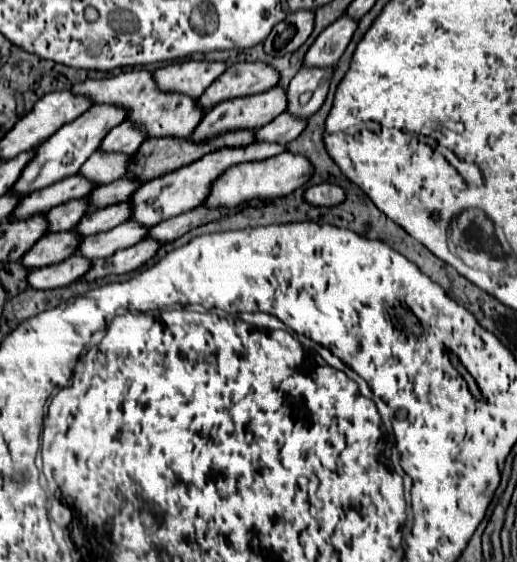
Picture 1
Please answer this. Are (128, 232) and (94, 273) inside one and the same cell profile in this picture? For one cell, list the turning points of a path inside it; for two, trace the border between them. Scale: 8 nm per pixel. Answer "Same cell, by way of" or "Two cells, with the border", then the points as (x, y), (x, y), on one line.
Two cells, with the border (91, 261), (111, 257), (113, 253), (121, 249), (127, 249), (127, 247), (132, 247), (147, 237)

